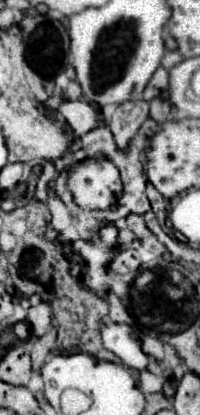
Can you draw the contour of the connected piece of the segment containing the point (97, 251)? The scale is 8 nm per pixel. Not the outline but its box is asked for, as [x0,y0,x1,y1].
[72,225,118,295]

